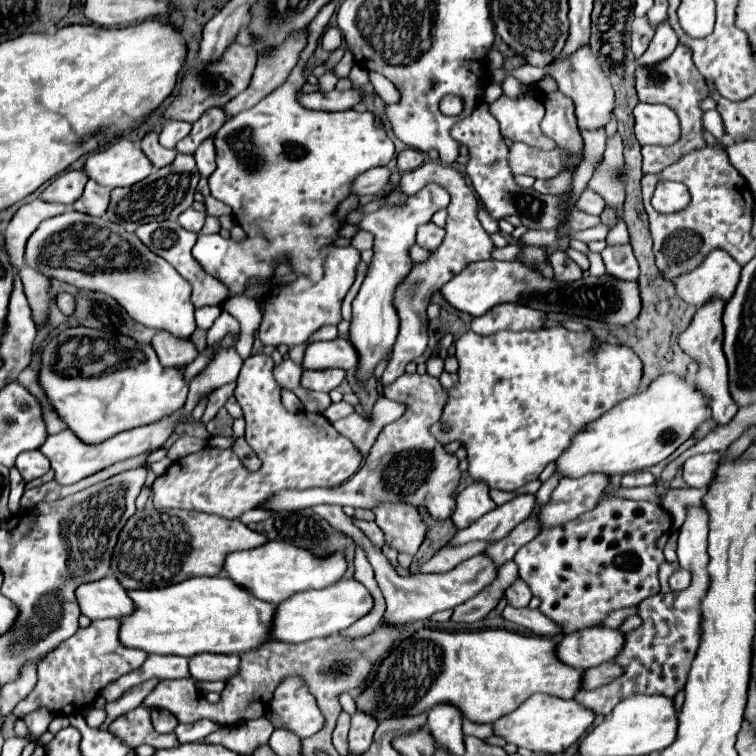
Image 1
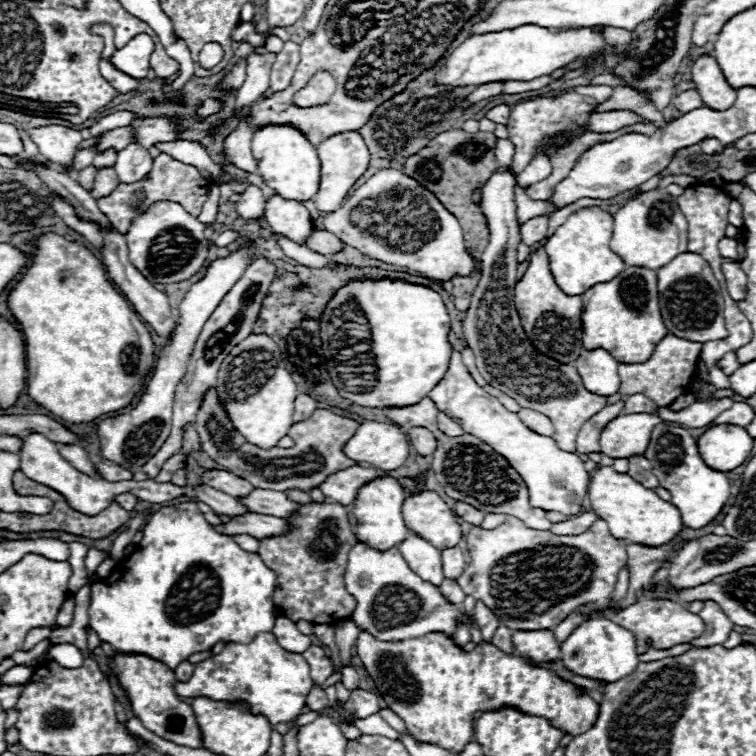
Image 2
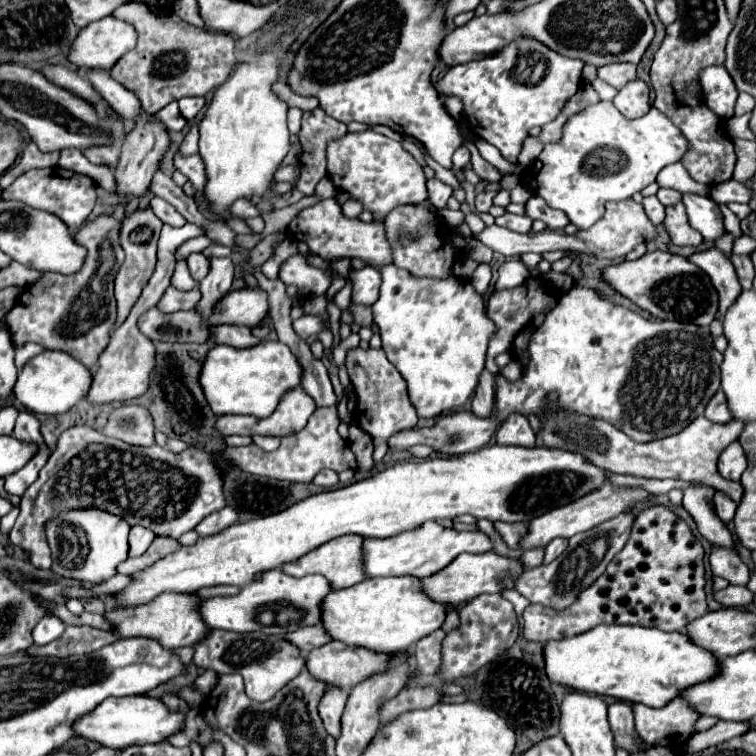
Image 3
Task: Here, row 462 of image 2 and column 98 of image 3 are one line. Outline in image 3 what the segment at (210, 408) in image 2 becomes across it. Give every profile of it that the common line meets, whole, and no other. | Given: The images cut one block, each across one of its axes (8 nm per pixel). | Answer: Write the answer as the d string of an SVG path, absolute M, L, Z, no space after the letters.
M100 216L94 222L84 224L76 232L74 242L88 250L80 272L70 276L44 272L20 294L16 306L6 316L6 324L16 346L38 342L44 348L78 356L84 366L92 368L100 352L106 348L116 322L114 278L124 262L120 224L112 216Z

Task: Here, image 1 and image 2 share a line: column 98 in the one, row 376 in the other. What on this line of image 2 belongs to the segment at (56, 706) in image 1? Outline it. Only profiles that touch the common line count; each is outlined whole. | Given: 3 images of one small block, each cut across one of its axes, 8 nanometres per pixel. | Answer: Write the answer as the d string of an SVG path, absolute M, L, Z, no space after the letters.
M666 334L660 344L656 346L654 354L644 364L620 364L620 396L632 396L632 394L644 394L650 400L654 400L658 406L670 406L680 394L688 392L690 380L696 374L696 364L700 358L702 344L700 342L688 342L684 338L676 338L674 334Z

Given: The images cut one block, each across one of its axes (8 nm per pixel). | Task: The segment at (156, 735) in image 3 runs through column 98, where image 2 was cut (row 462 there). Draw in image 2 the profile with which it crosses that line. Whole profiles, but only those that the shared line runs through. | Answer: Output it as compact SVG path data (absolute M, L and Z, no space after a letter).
M734 424L710 426L698 438L700 458L704 458L704 462L712 466L712 470L724 472L732 472L734 468L744 464L752 452L752 444L754 438L746 432L746 428Z

